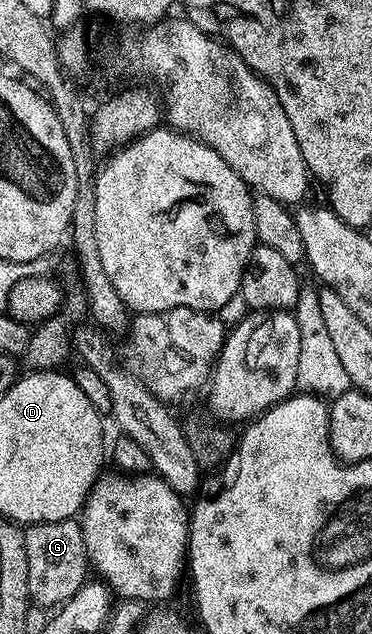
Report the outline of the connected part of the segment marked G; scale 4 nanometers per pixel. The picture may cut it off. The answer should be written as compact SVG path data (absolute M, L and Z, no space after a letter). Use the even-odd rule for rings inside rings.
M70 519L28 526L25 529L25 542L27 543L27 583L32 604L60 607L70 601L80 591L81 586L86 584L91 573L80 520Z

